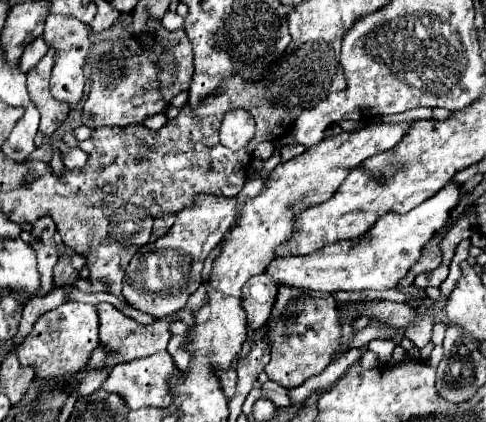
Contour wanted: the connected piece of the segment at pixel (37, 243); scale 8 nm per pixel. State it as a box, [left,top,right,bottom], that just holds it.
[30,219,58,297]

